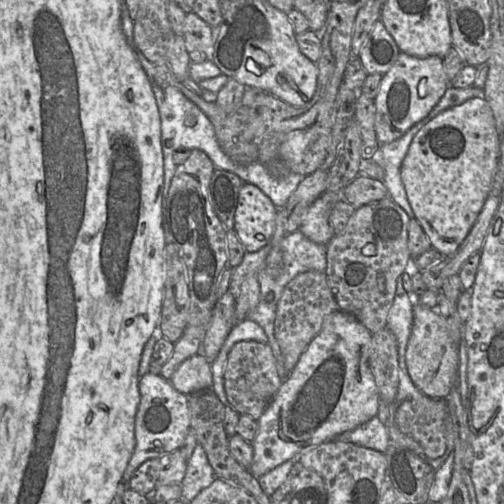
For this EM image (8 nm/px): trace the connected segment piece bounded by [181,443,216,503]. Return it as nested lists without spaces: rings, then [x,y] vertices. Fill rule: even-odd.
[[[197,443],[195,449],[187,462],[186,474],[181,482],[182,499],[189,503],[203,489],[210,486],[216,479],[216,475],[209,463],[207,454],[200,443]]]

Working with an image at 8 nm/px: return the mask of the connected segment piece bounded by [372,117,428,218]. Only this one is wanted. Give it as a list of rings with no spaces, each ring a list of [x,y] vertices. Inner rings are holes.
[[[425,117],[399,139],[388,144],[382,144],[372,157],[373,159],[379,159],[380,164],[384,168],[383,184],[388,189],[389,197],[403,208],[410,218],[415,217],[415,215],[401,179],[401,167],[414,136],[427,123],[428,117]]]

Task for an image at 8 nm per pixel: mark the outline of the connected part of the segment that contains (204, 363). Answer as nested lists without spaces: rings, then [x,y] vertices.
[[[203,353],[195,354],[177,367],[169,381],[177,391],[186,395],[212,388],[211,363]]]

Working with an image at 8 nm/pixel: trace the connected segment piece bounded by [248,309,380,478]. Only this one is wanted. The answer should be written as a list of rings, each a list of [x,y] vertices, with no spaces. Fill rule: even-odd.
[[[339,309],[325,317],[321,331],[311,340],[305,351],[301,354],[292,372],[286,378],[284,378],[275,396],[264,410],[261,417],[258,419],[258,432],[253,441],[250,442],[253,447],[253,460],[248,468],[254,477],[261,477],[287,460],[293,460],[294,462],[296,457],[301,453],[327,441],[335,440],[338,435],[347,431],[351,431],[377,416],[380,403],[380,394],[375,383],[373,373],[370,369],[371,342],[372,333],[353,315],[343,312]]]

